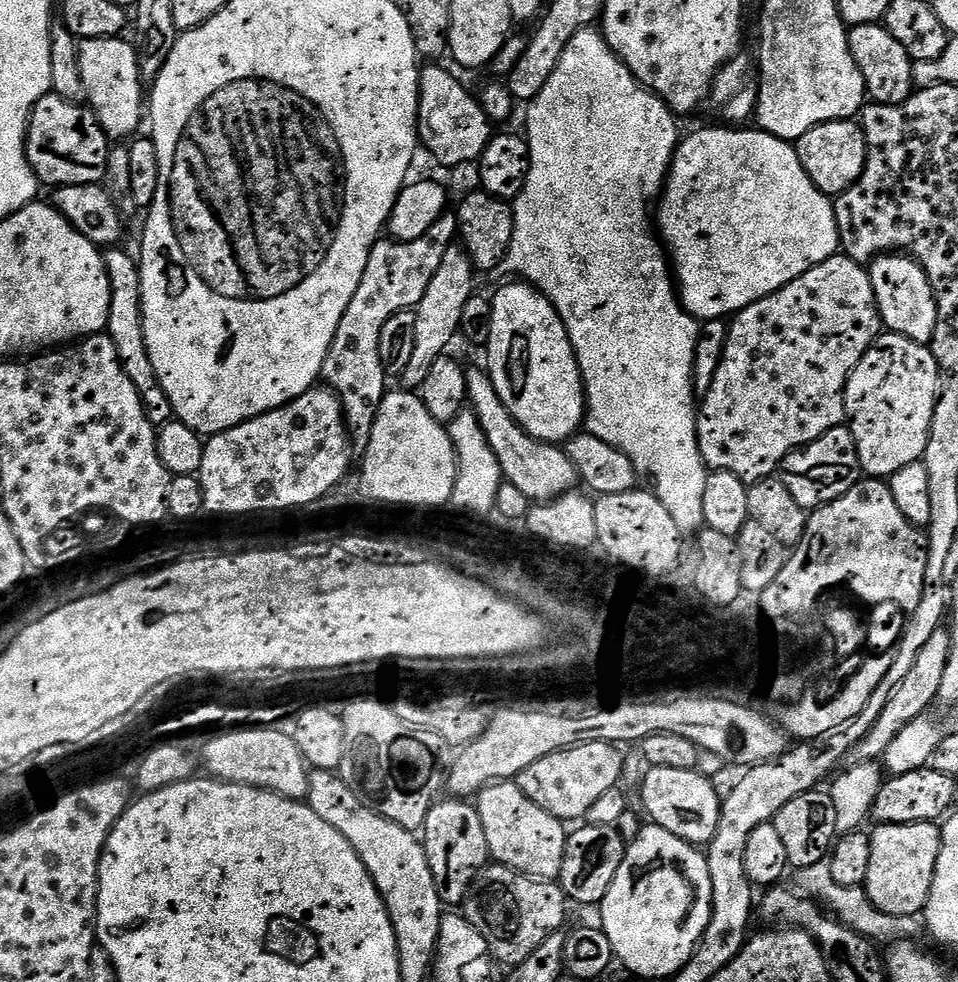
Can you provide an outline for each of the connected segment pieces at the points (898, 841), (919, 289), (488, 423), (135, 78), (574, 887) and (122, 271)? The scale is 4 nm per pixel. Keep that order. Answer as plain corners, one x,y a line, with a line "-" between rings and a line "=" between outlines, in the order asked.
918,822
917,824
882,824
871,833
872,845
870,846
870,870
866,873
864,888
868,891
870,902
879,911
887,915
910,915
919,917
923,913
930,886
934,882
934,870
940,853
940,834
942,831
939,823
=
881,254
871,261
870,275
883,327
919,344
931,345
938,322
938,306
932,283
922,265
907,254
=
469,367
467,373
467,403
474,409
478,422
490,442
492,459
495,460
501,477
507,483
518,486
518,490
522,490
529,502
557,500
559,496
573,491
582,479
574,462
570,462
567,451
555,444
535,440
525,428
521,428
510,414
510,410
506,410
502,398
498,398
498,390
494,390
492,377
483,367
=
94,38
81,40
80,69
82,82
86,82
87,103
100,120
109,137
131,137
140,119
146,116
146,88
142,83
137,51
124,38
=
585,823
580,827
584,828
568,832
558,883
573,905
599,906
606,898
606,890
610,890
610,882
614,882
614,874
618,874
618,866
622,866
626,842
614,826
=
112,246
104,253
104,264
111,280
111,308
108,315
107,333
114,341
119,351
120,360
124,364
127,376
136,384
140,396
144,400
146,418
154,426
167,424
173,419
172,403
166,398
162,386
156,381
153,364
145,346
144,320
141,314
140,271
137,261
122,251
122,248

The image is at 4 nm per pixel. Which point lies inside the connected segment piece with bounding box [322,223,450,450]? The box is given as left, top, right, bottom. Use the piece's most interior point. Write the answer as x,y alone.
397,273

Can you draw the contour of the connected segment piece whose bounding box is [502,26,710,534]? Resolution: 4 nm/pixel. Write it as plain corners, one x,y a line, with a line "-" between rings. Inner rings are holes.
589,26
580,28
574,38
562,50
562,58
558,58
558,66
554,66
554,74
550,74
550,82
542,86
542,90
527,105
528,108
528,153
530,154
530,170
526,186
522,186
519,196
514,201
512,217
514,218
514,234
504,256
503,271
508,271
512,278
519,278
540,293
555,306
557,314
568,331
572,348
576,352
576,361
580,364
580,373
584,376
584,399
586,401
586,428
593,436
602,438
602,442
610,442
621,448
636,463
637,469
653,480
656,497
666,506
670,518
674,518
674,526
678,526
681,534
696,534
705,527
702,514
702,494
706,494
706,482
710,472
700,453
700,443
696,437
696,417
698,400
692,397
694,389
694,354
696,343
700,337
700,324
696,317
690,315
680,302
677,285
670,271
670,260
666,249
654,231
650,219
650,209
654,201
663,193
664,182
668,178
668,169
672,166
672,155
676,153
676,145
682,139
682,132
676,129
677,117
666,101
661,100
639,84
634,74
621,62
611,45
604,40
603,31

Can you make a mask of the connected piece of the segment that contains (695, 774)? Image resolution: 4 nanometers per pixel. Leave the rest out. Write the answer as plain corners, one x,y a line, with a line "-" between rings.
649,767
644,776
644,785
640,788
640,796
644,799
643,811
648,811
647,819
653,824
662,826
662,830
670,830
678,838
682,838
688,844
706,846
714,838
714,830
718,830
718,818
722,803
721,793
716,793
716,788
709,777
704,776
698,770
670,770
669,768

